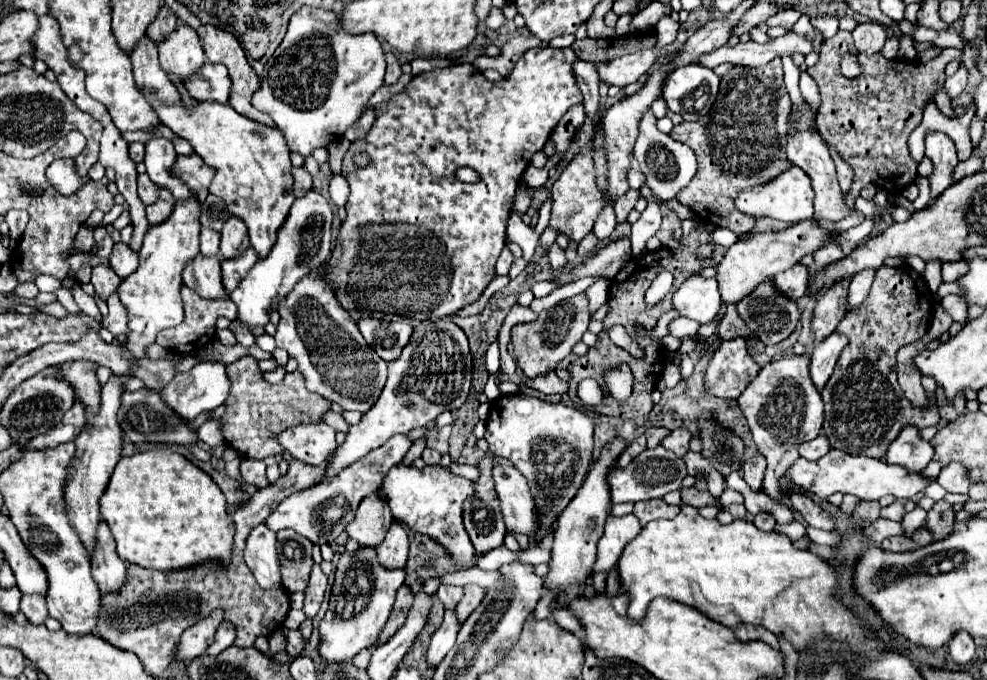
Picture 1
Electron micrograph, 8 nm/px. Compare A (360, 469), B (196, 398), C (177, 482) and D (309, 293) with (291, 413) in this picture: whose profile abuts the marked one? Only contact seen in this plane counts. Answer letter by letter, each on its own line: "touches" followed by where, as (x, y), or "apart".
A: apart
B: touches (230, 383)
C: apart
D: touches (309, 390)

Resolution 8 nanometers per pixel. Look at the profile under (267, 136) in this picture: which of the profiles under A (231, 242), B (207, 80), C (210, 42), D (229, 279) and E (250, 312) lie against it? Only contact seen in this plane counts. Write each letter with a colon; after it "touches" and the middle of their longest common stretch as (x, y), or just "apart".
A: touches (245, 227)
B: touches (213, 102)
C: touches (249, 117)
D: touches (255, 251)
E: touches (277, 230)

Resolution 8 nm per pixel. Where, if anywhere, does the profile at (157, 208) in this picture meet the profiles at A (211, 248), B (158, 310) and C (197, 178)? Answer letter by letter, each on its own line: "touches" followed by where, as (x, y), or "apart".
A: apart
B: touches (166, 219)
C: apart

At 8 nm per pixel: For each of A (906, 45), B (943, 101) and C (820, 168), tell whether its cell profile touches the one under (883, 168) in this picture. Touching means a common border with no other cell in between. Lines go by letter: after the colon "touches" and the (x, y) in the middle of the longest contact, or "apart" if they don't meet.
A: touches (906, 59)
B: touches (936, 94)
C: touches (820, 135)

